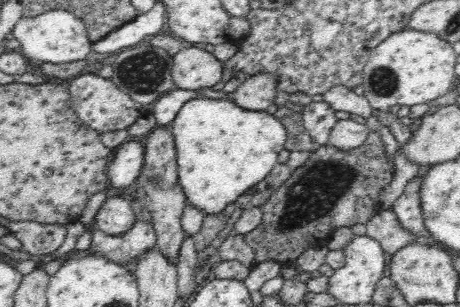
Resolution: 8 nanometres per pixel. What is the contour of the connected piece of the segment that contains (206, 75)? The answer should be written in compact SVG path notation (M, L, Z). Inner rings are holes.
M186 47L168 62L169 73L178 89L207 89L222 78L222 62L204 49Z

